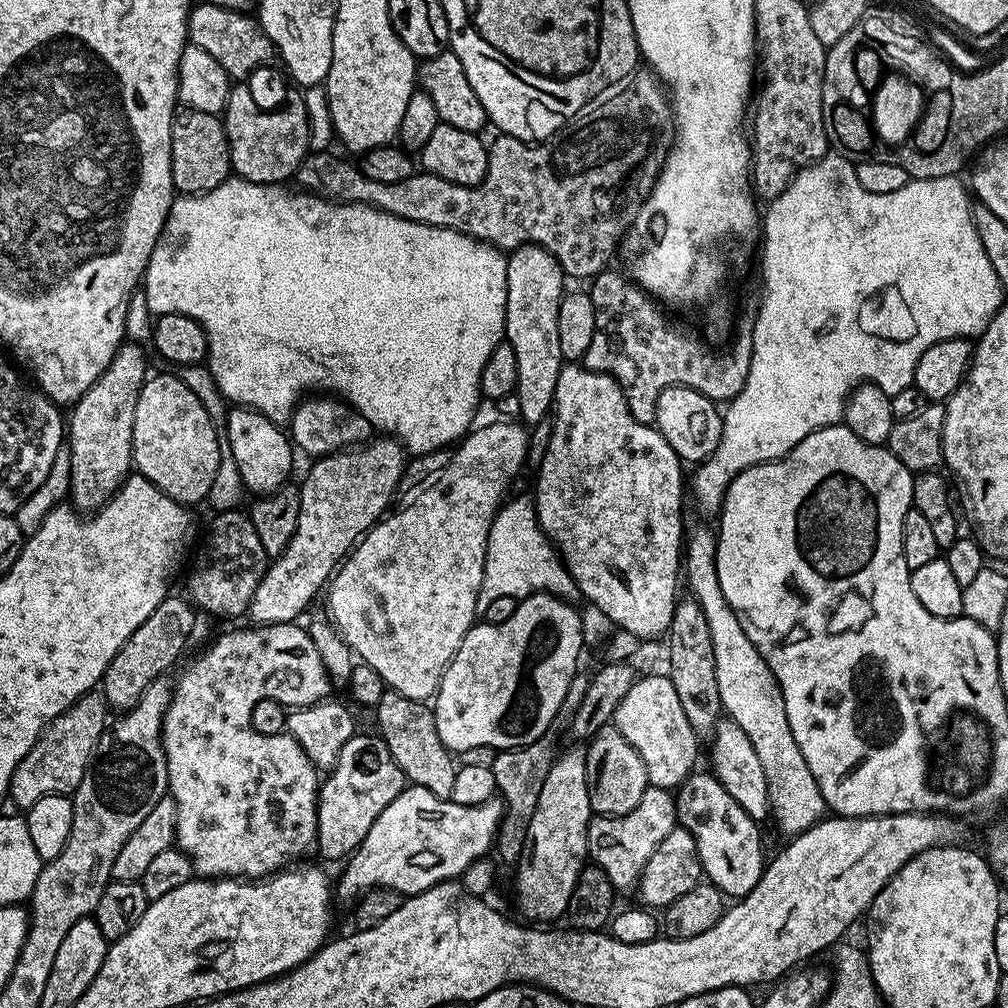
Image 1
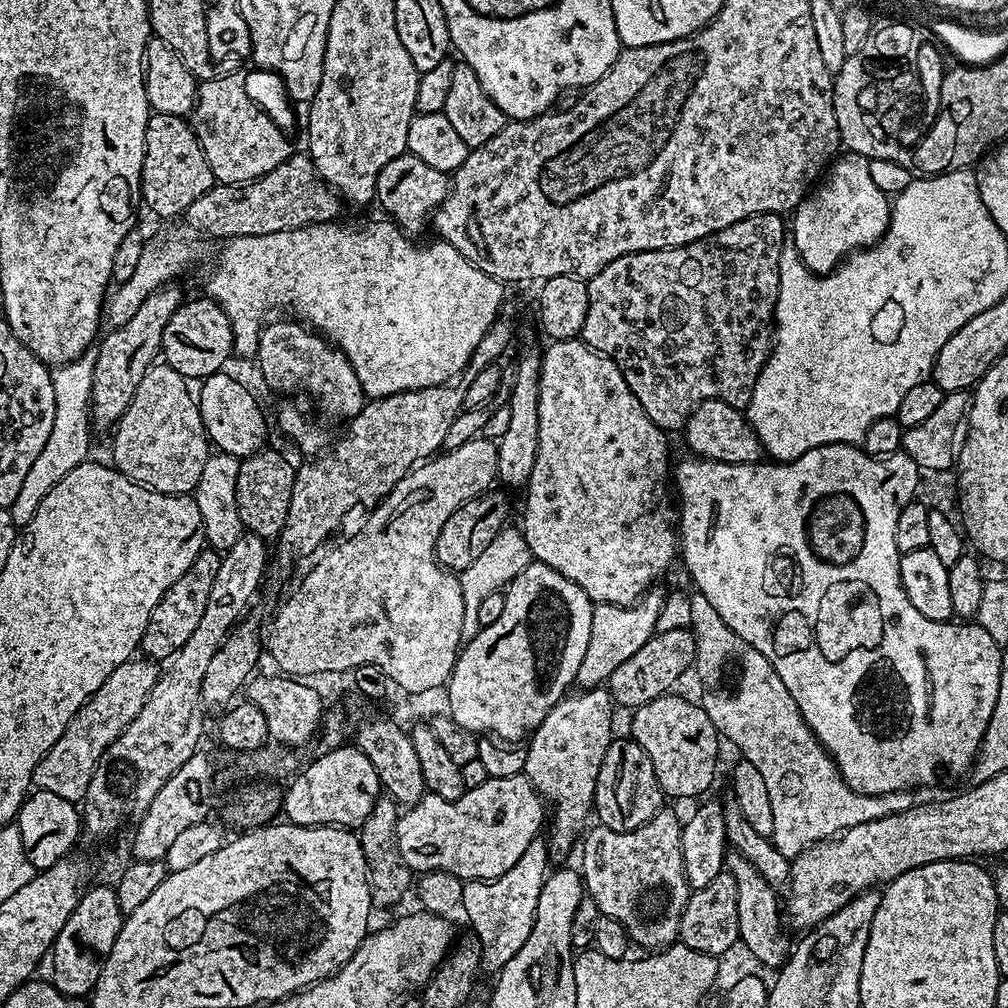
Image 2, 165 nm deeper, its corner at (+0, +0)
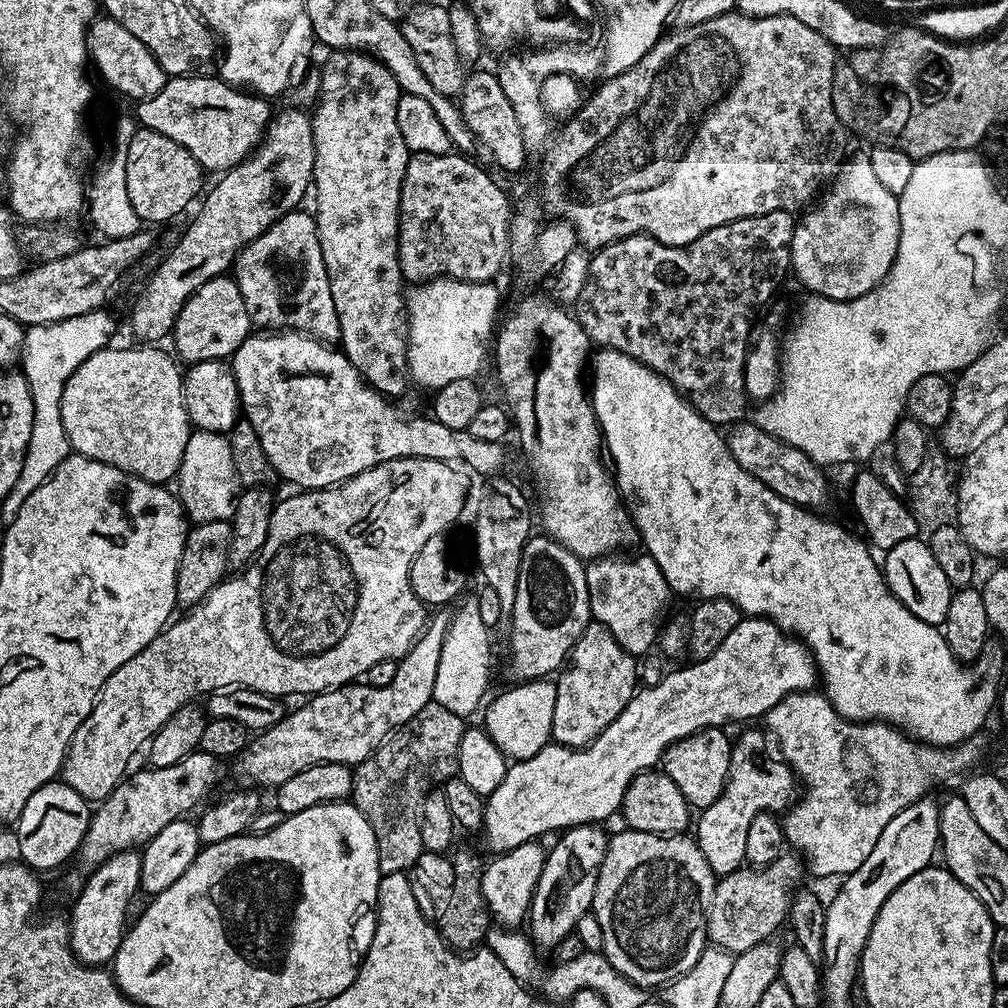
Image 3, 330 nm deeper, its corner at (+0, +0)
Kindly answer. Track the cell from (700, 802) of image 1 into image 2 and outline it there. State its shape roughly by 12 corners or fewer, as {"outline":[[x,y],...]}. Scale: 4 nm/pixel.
{"outline":[[729,851],[739,943],[760,964],[790,955],[777,889]]}

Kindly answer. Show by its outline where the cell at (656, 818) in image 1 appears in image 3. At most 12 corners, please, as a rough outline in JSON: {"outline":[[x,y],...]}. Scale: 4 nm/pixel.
{"outline":[[623,831],[591,911],[645,990],[704,953],[718,878],[691,835]]}

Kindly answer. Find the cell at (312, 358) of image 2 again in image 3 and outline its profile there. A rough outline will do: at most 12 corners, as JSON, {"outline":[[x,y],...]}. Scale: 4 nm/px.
{"outline":[[311,211],[240,251],[260,330],[340,339]]}

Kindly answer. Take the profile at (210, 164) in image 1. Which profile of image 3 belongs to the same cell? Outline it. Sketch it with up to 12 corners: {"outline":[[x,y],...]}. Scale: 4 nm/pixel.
{"outline":[[137,127],[126,189],[141,222],[174,219],[201,195],[200,163]]}

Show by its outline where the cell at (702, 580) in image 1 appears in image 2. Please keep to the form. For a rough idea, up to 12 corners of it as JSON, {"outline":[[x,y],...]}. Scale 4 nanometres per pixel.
{"outline":[[690,595],[702,707],[762,774],[790,862],[913,807],[855,792],[778,670]]}

